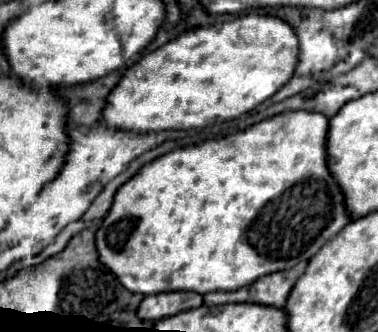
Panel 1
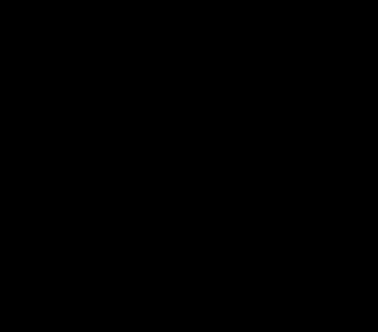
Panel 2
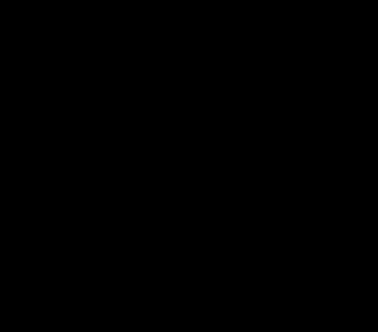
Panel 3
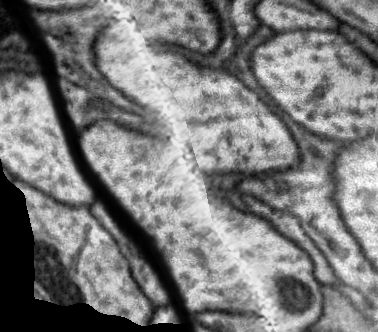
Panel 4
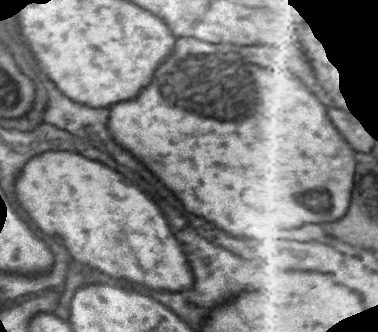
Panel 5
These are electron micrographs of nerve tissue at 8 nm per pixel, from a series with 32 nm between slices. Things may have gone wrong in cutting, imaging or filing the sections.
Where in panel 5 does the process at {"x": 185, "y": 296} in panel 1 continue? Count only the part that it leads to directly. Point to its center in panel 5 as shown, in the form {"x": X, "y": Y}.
{"x": 356, "y": 131}

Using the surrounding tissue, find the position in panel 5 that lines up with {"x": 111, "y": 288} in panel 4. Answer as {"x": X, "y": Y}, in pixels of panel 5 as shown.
{"x": 256, "y": 19}

